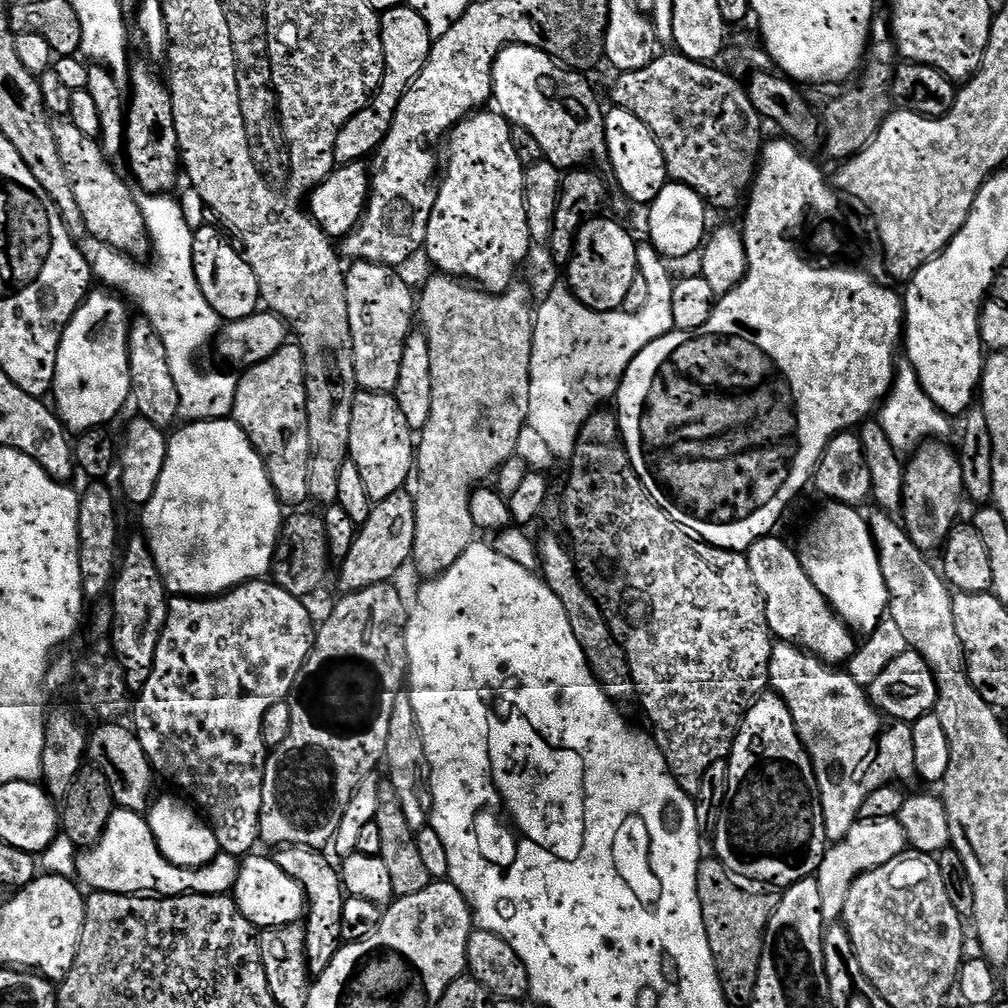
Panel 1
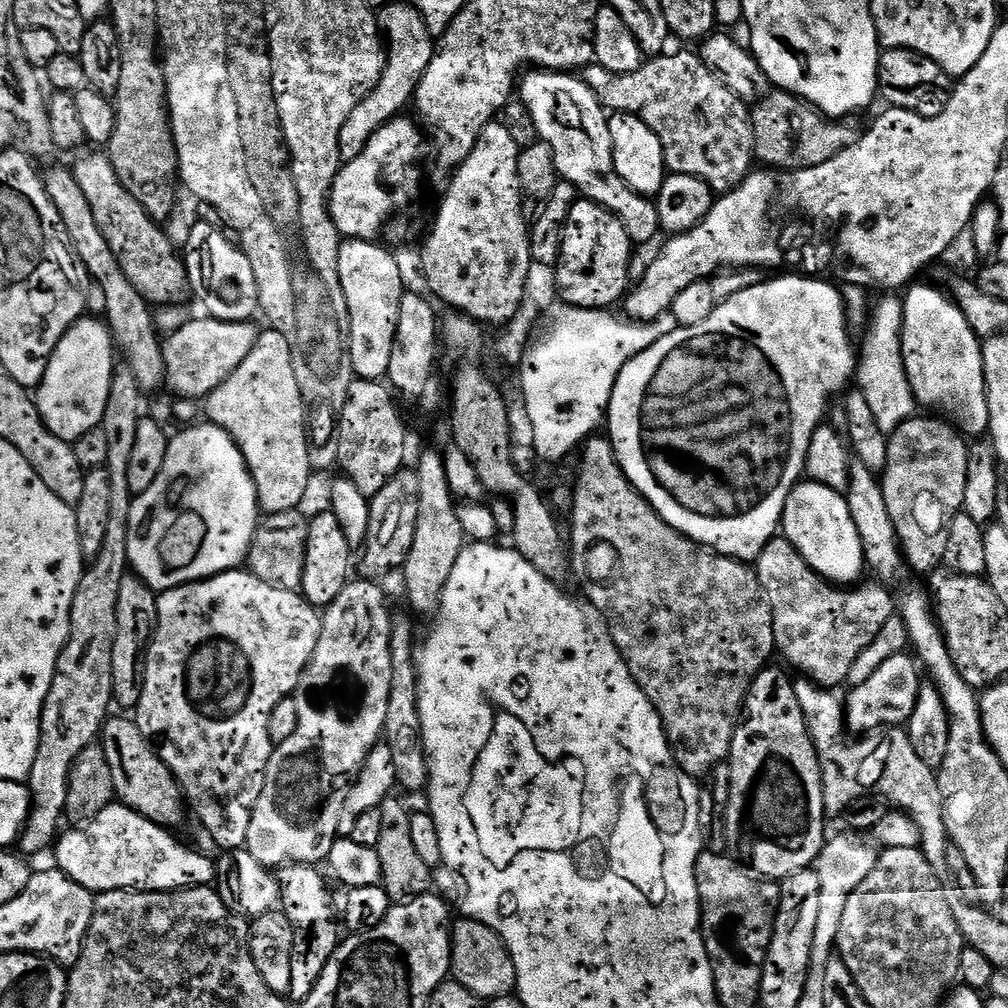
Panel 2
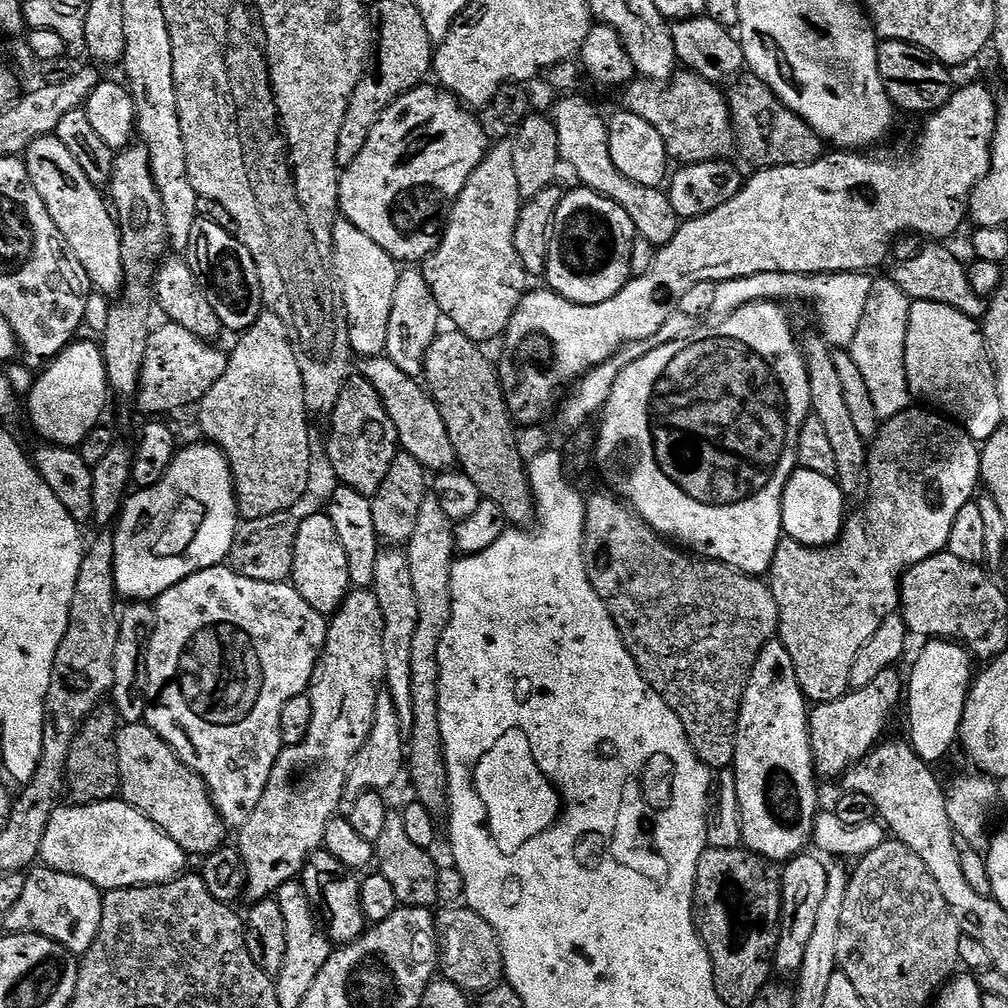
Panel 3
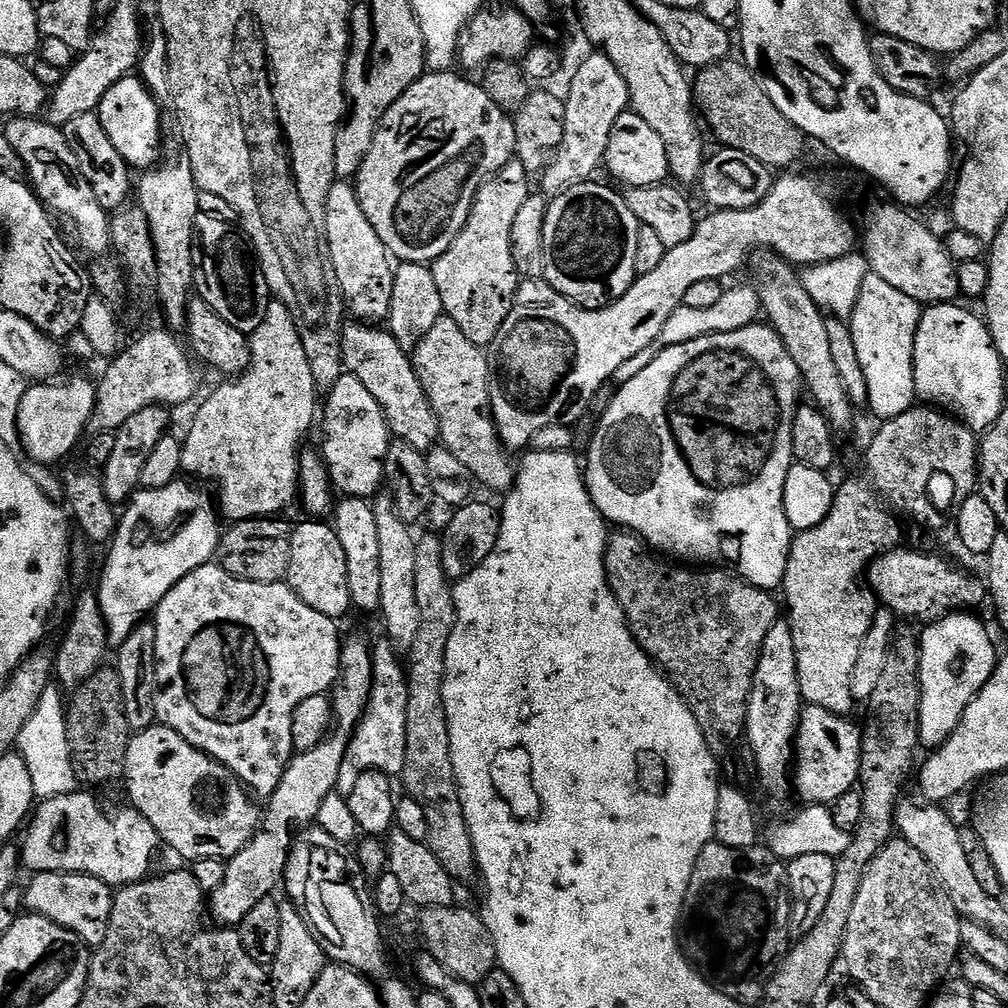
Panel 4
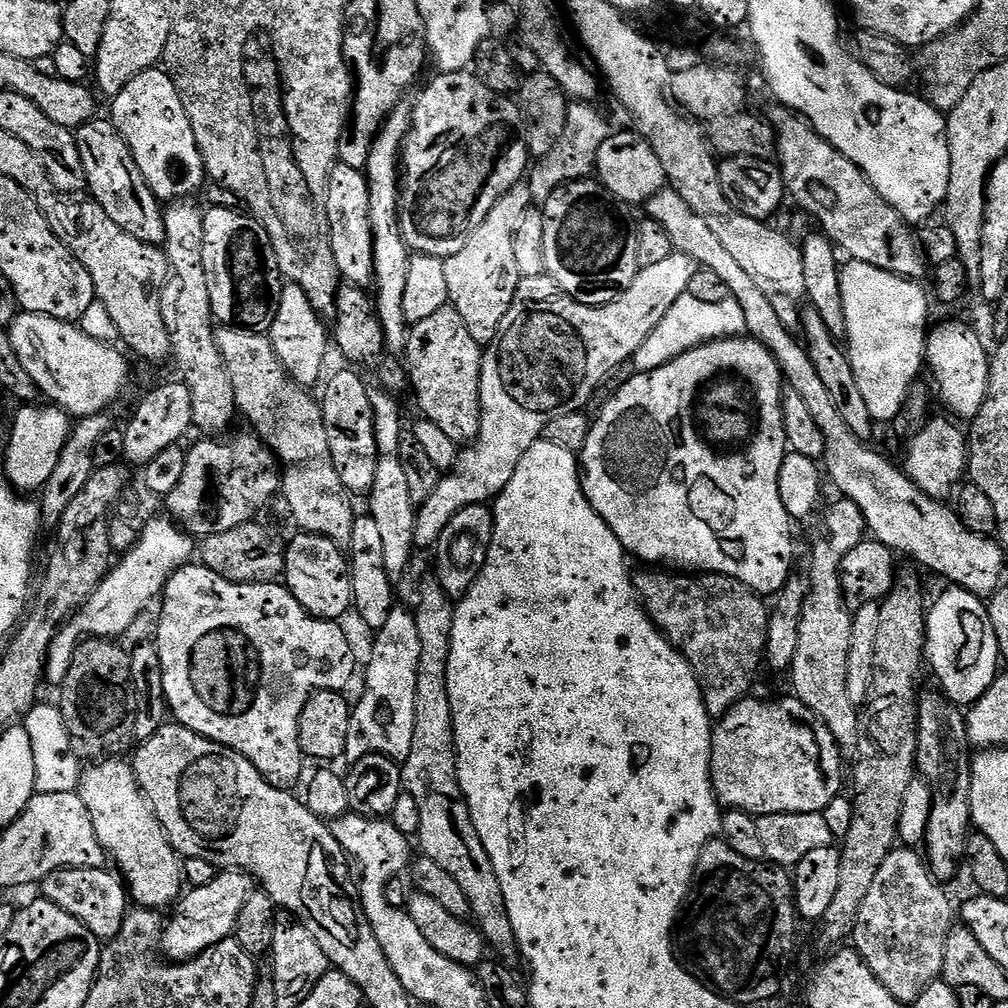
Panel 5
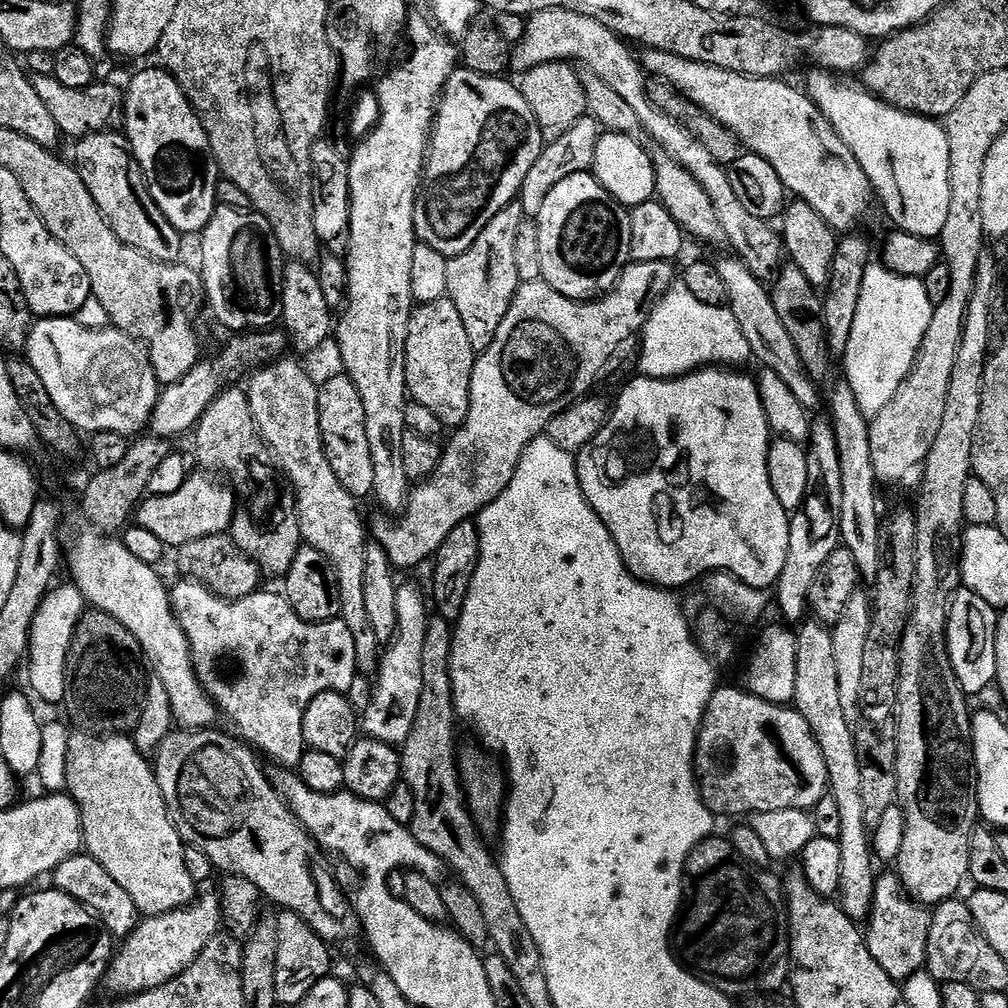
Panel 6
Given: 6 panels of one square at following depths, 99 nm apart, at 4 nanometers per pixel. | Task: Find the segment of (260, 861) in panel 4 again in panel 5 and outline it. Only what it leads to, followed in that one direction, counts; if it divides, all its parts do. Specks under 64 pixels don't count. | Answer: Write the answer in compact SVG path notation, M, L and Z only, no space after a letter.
M239 870L217 871L214 882L210 882L207 886L198 886L185 891L175 905L174 911L176 913L172 917L170 915L167 917L164 932L160 935L159 951L169 961L183 962L192 960L195 956L201 956L203 952L210 950L210 946L229 939L235 933L238 914L242 914L242 910L248 904L248 899L252 896L253 891L254 881L252 877L247 872Z

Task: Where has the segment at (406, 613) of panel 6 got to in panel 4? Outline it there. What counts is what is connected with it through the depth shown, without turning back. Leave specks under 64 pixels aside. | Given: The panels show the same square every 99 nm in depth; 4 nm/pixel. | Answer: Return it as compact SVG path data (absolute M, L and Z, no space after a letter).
M381 642L372 648L372 689L352 741L348 743L342 770L338 770L336 791L347 798L364 772L382 772L389 778L403 773L406 762L406 706L408 705L408 673L398 661L398 653L391 644Z

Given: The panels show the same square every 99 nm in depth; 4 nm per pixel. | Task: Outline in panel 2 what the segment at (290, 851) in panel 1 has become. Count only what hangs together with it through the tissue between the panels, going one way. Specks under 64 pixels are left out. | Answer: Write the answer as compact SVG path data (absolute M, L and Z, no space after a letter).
M285 864L275 873L276 881L280 883L279 907L286 918L290 918L294 930L294 958L290 962L288 996L296 1002L306 999L310 990L314 990L318 978L322 978L322 970L326 970L326 962L330 962L342 939L338 908L332 905L332 892L324 881L325 873L320 871L314 864Z

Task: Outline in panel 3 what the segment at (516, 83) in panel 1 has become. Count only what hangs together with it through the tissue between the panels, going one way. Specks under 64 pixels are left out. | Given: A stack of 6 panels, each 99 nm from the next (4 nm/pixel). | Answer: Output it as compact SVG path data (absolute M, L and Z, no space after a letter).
M580 94L565 95L550 111L558 132L561 161L576 171L576 176L580 179L577 181L583 187L618 202L618 206L622 206L622 210L630 214L637 236L646 238L646 242L650 242L657 250L665 248L682 223L671 206L671 198L667 191L660 188L643 188L630 182L630 178L626 178L626 174L622 174L622 170L614 166L614 158L610 158L608 149L608 125L605 117L600 117L599 110L582 97Z

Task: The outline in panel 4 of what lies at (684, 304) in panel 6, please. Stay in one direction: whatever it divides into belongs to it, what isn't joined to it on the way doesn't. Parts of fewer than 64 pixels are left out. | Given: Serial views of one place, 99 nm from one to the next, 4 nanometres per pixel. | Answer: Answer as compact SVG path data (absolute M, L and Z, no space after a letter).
M749 286L749 288L729 287L722 294L722 299L707 310L690 310L683 306L678 307L674 310L674 314L670 314L670 318L666 318L666 326L662 326L658 338L650 346L645 350L638 350L638 354L634 354L634 358L630 358L630 362L622 362L622 366L618 366L618 370L615 371L613 376L613 381L617 385L630 382L630 378L634 378L634 374L639 374L642 370L646 370L646 366L650 366L654 358L662 350L670 346L678 346L682 342L690 342L694 338L702 338L710 334L742 330L746 326L757 323L761 312L760 293L752 286Z

